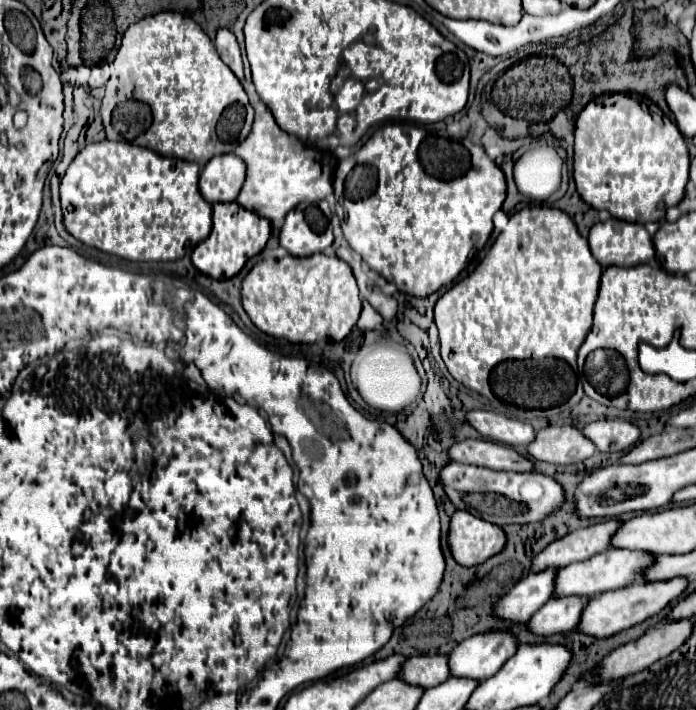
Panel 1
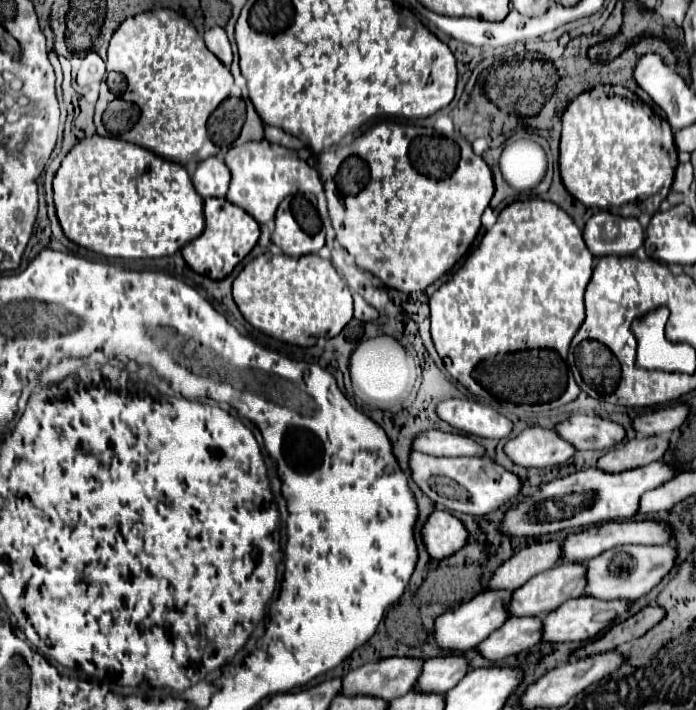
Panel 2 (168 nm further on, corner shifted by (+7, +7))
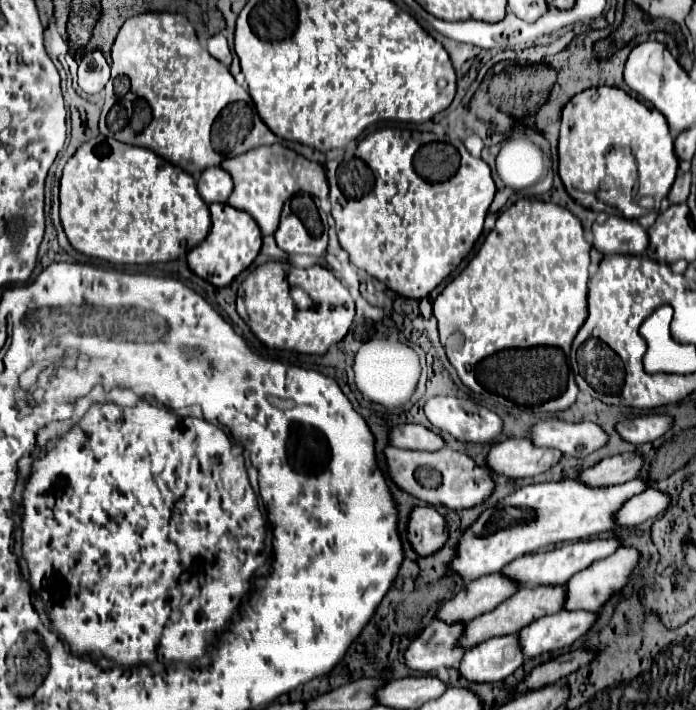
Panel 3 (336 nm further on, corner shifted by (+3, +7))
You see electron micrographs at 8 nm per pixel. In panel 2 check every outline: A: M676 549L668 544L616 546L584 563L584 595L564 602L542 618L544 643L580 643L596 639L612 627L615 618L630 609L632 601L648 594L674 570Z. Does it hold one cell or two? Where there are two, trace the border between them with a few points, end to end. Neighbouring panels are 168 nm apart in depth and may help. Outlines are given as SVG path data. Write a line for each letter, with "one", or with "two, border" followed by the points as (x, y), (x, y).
A: two, border (584, 596), (596, 597), (601, 600), (619, 598), (631, 601)

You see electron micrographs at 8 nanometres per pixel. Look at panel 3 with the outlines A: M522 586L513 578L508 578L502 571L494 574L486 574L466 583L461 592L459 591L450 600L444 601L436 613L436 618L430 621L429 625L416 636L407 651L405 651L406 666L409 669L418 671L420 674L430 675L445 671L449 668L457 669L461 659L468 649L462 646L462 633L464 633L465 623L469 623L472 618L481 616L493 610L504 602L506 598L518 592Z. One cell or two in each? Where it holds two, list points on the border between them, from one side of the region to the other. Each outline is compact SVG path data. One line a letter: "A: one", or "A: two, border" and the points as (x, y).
A: two, border (436, 618), (442, 618), (447, 622), (460, 620), (464, 623)

